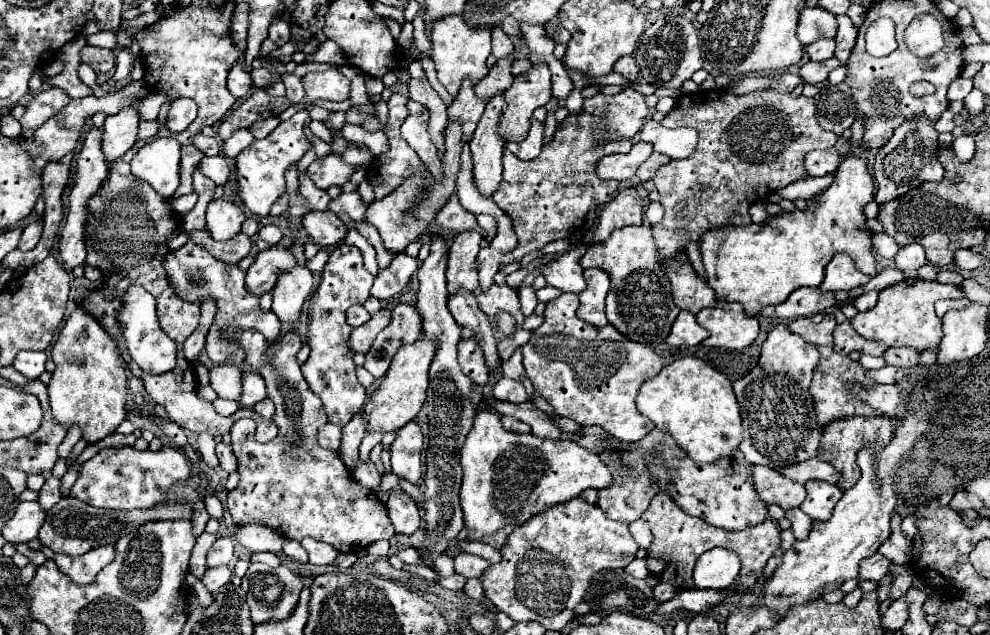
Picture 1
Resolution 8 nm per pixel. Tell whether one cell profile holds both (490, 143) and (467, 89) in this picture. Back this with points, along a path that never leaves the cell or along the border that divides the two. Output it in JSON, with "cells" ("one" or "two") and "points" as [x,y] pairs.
{"cells":"two","points":[[469,143],[472,139],[472,136],[474,135],[474,132],[476,131],[478,122],[480,121],[482,114],[484,114],[486,103]]}

